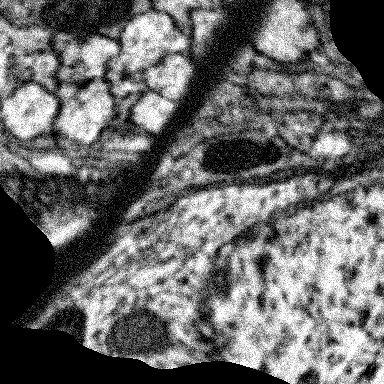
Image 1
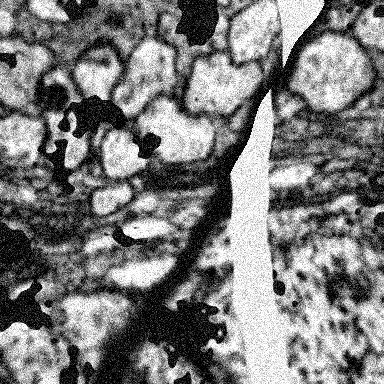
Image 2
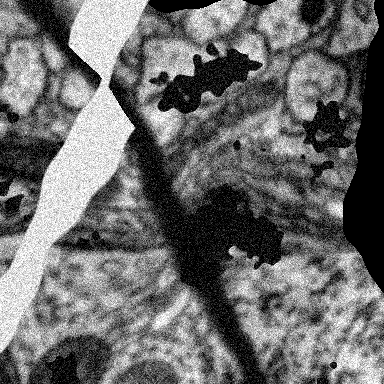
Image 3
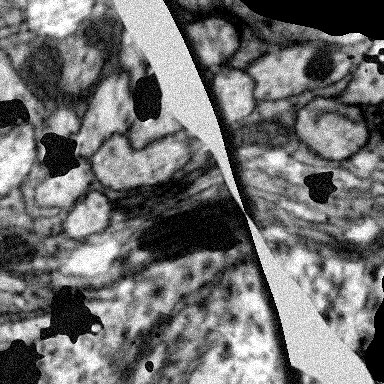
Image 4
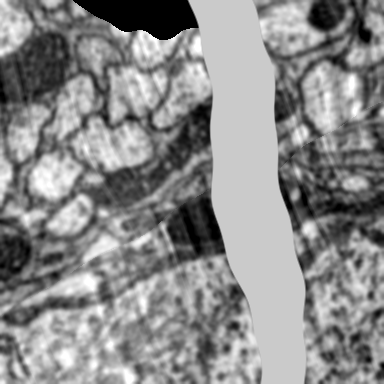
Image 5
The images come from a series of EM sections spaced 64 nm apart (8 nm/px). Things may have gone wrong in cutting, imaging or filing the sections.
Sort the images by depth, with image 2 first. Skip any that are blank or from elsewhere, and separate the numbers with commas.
2, 1, 5, 3, 4

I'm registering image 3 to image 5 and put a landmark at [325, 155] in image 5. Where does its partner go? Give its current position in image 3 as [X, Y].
[275, 163]

